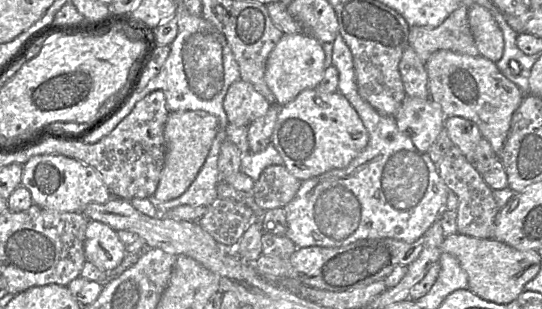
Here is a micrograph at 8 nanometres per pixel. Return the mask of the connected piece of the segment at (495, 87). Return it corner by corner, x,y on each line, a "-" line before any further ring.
438,50
425,62
425,68
430,98
440,104
446,118
459,116
475,123
500,160
512,116
526,95
500,72
494,62
482,55

